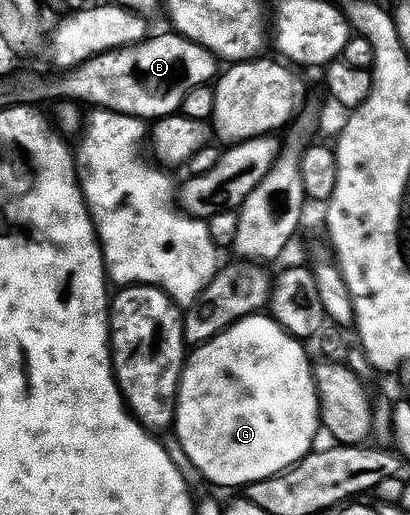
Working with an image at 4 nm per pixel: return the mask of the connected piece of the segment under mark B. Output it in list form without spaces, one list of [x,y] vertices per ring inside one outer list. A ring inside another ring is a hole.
[[[175,32],[167,33],[161,38],[152,36],[137,45],[99,54],[61,73],[61,78],[52,82],[53,96],[73,98],[72,102],[76,104],[89,102],[89,107],[113,110],[115,114],[141,120],[168,120],[179,115],[188,93],[199,86],[209,85],[217,77],[218,59],[205,46],[182,38]]]

